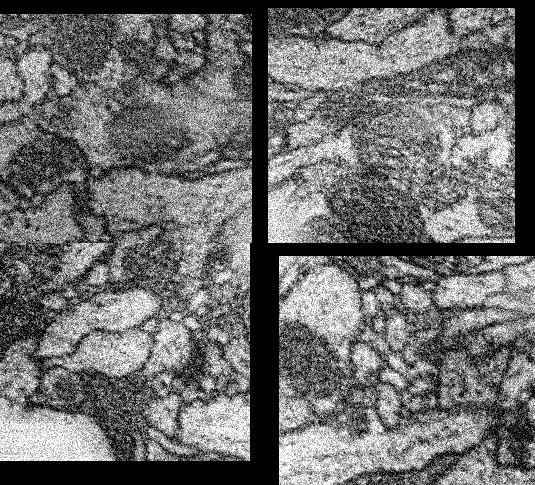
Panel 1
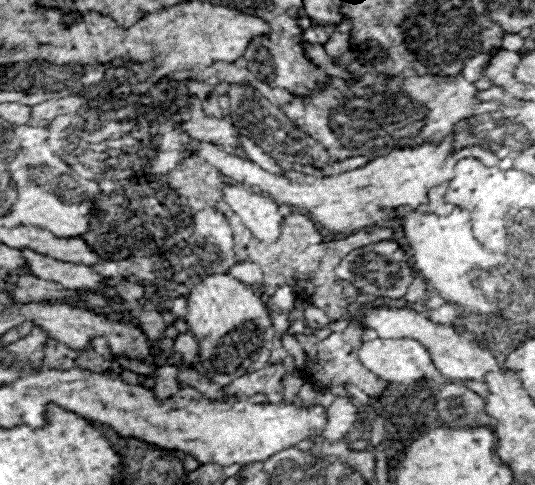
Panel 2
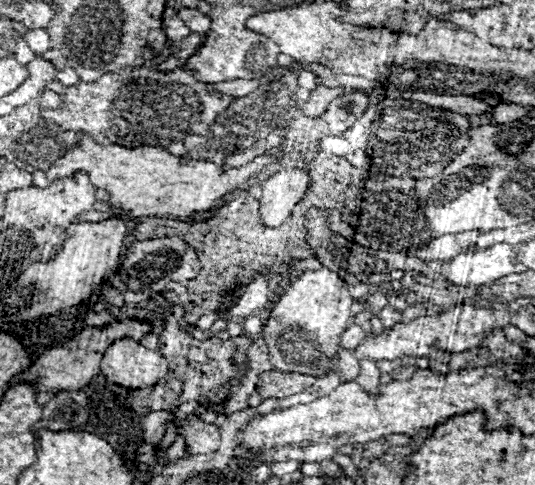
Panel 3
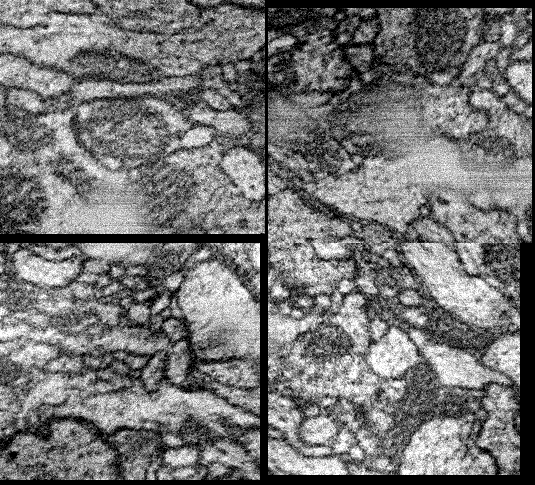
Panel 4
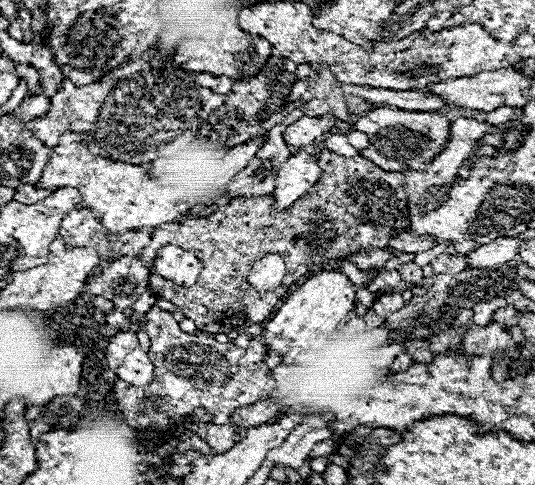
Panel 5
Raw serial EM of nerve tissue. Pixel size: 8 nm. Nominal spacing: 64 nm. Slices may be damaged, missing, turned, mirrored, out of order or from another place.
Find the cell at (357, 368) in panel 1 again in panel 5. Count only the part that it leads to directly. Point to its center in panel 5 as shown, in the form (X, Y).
(354, 326)

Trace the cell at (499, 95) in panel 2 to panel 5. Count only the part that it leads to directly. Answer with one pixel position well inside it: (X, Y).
(0, 153)

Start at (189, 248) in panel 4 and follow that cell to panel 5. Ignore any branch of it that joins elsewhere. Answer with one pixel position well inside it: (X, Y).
(375, 259)

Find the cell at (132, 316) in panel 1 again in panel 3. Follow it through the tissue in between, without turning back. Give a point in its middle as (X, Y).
(68, 367)

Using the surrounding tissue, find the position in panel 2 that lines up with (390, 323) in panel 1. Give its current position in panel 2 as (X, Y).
(158, 319)

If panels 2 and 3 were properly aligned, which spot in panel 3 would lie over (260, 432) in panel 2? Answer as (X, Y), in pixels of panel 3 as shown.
(275, 435)

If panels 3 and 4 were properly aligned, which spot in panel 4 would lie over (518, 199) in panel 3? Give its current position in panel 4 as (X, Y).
(17, 201)

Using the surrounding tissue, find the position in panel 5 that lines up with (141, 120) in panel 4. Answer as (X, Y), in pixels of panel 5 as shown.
(393, 127)

